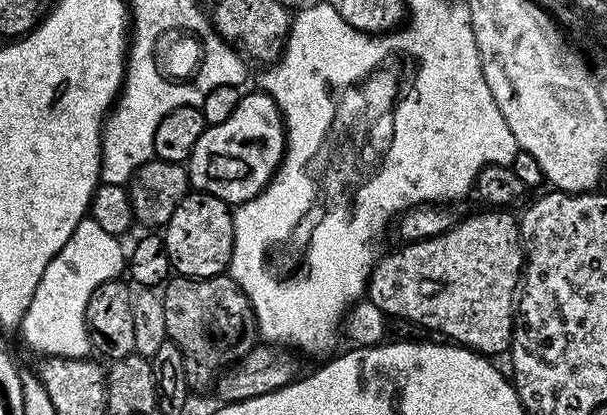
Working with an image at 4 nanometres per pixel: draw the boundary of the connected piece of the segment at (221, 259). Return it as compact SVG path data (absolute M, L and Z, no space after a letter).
M188 192L176 204L176 212L164 228L166 251L170 269L184 278L211 278L227 273L232 260L233 216L231 207L224 200L211 194Z

